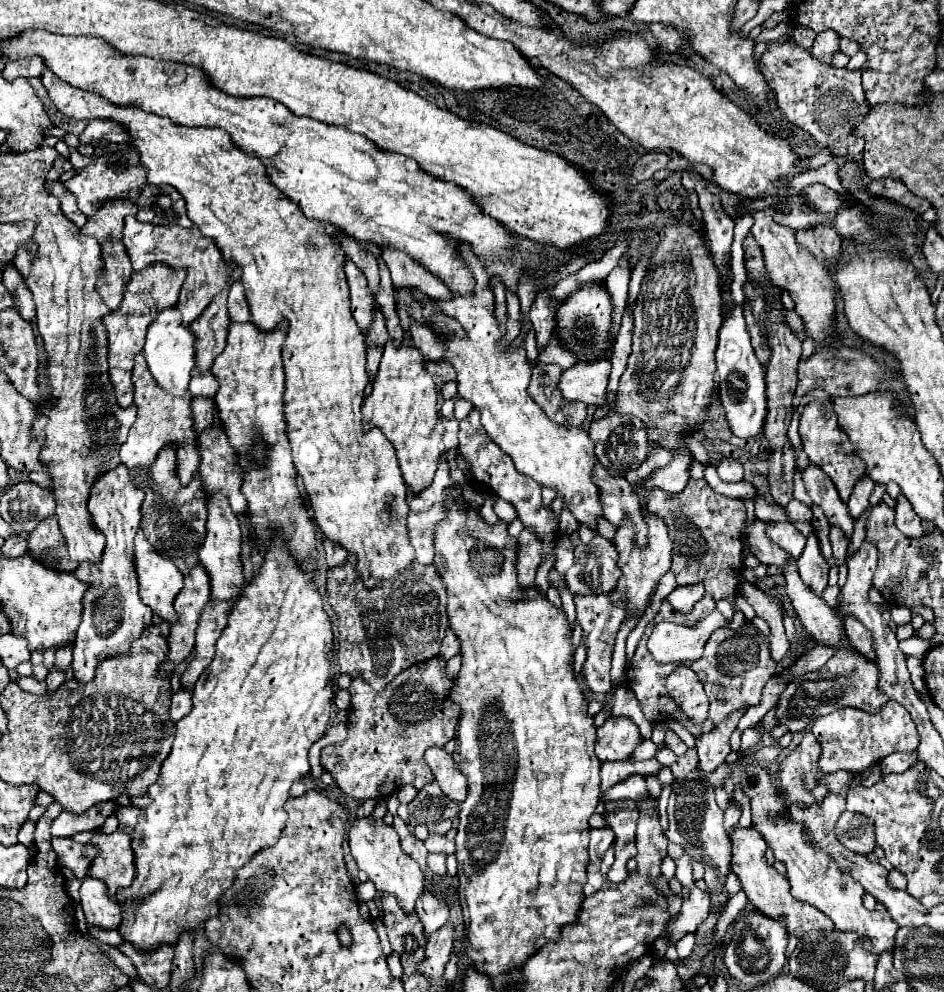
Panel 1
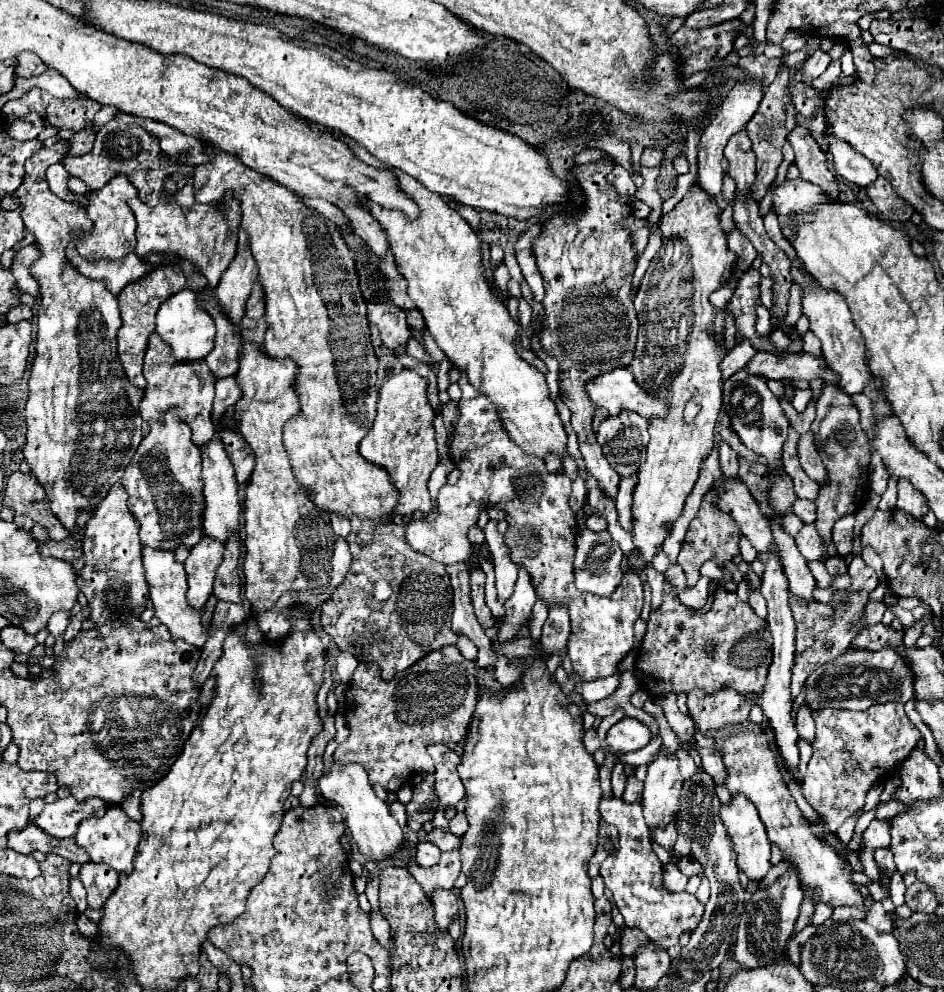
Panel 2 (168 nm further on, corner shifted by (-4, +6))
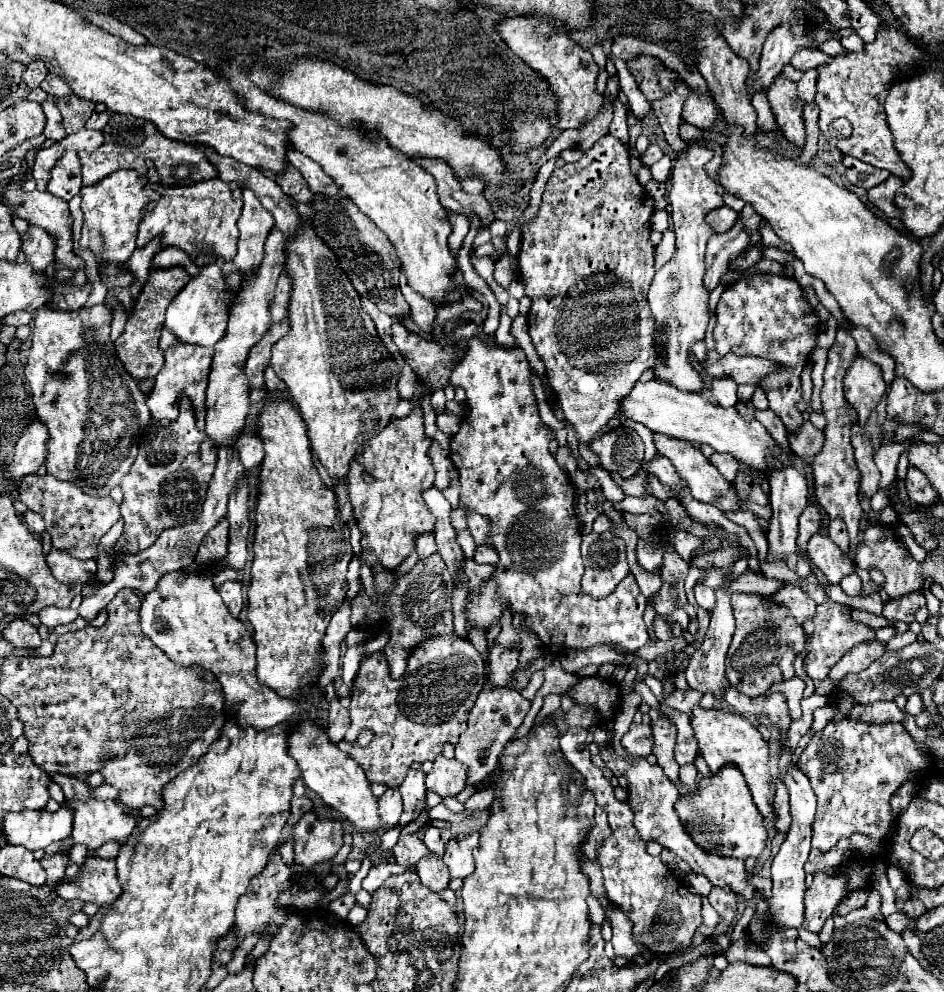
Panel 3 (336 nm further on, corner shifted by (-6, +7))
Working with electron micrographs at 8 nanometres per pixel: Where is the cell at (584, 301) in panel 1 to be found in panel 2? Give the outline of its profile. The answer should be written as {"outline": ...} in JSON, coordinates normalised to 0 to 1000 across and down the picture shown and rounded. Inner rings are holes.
{"outline":[[[644,160],[636,164],[612,166],[606,172],[619,191],[621,211],[606,217],[587,217],[583,223],[578,223],[574,227],[572,241],[566,243],[564,253],[578,289],[578,299],[574,303],[578,311],[578,324],[572,344],[574,350],[593,366],[593,392],[597,396],[595,402],[606,414],[606,432],[612,439],[621,473],[631,481],[638,497],[650,503],[657,479],[644,469],[631,445],[627,434],[627,418],[631,408],[617,392],[621,382],[667,366],[676,336],[667,283],[674,269],[672,253],[667,237],[655,229],[655,225],[669,215],[669,209],[655,205],[653,193],[642,182],[646,172],[648,164]]]}

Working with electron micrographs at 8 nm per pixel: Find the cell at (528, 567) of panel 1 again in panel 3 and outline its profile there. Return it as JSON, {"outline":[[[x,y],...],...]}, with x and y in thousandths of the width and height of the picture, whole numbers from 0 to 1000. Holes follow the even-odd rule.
{"outline":[[[528,647],[519,655],[517,661],[517,685],[521,694],[534,694],[538,692],[538,685],[542,683],[542,677],[549,671],[549,655],[536,655]]]}

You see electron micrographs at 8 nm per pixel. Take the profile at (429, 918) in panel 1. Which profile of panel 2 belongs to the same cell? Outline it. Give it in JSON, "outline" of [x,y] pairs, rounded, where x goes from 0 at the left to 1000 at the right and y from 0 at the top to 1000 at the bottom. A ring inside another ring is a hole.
{"outline":[[[485,856],[468,860],[466,870],[456,874],[456,876],[445,874],[443,870],[436,868],[432,878],[439,882],[439,886],[445,890],[445,894],[451,900],[451,904],[456,906],[462,896],[479,896],[481,894],[481,888],[483,888],[485,880],[487,880],[487,862],[485,862]]]}

